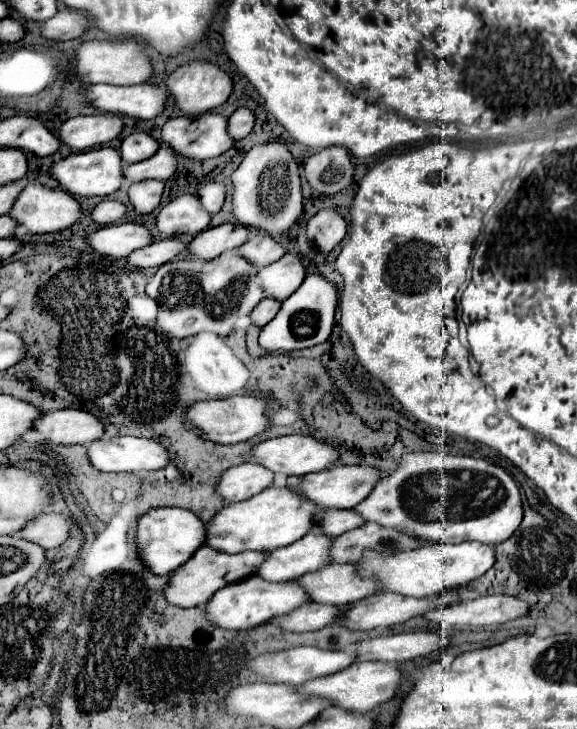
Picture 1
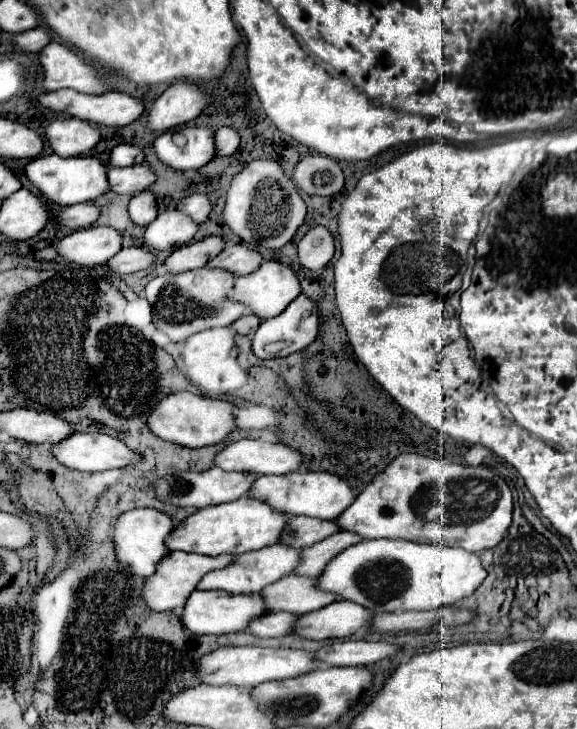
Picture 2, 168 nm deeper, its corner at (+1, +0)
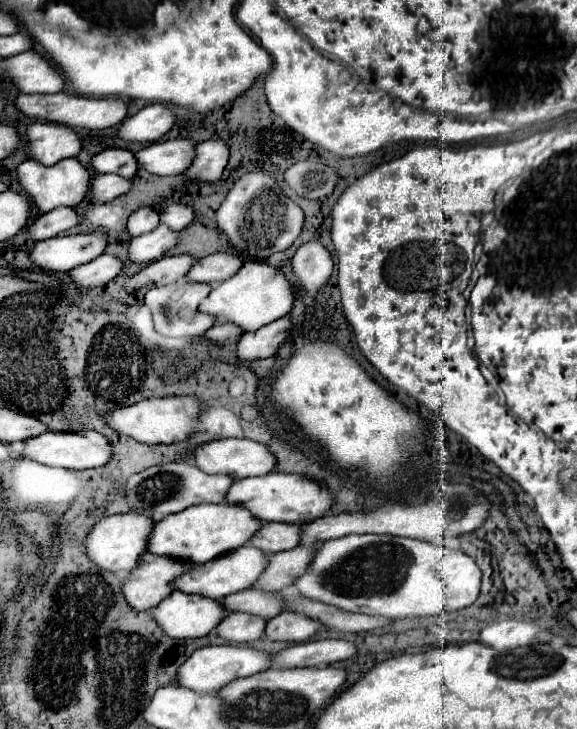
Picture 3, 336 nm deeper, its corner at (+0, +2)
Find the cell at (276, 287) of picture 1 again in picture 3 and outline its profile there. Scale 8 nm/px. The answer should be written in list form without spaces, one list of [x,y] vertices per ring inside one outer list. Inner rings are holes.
[[[248,260],[242,264],[242,268],[234,276],[230,276],[228,280],[224,280],[220,284],[214,284],[212,292],[198,306],[198,310],[202,314],[216,316],[222,322],[236,324],[238,328],[242,328],[242,332],[256,332],[262,326],[286,316],[292,308],[292,302],[294,302],[292,286],[284,278],[282,272],[278,272],[268,262]]]

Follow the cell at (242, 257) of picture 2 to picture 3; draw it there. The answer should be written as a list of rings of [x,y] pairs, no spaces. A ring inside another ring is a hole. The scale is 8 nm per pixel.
[[[216,252],[202,260],[198,260],[186,274],[188,282],[200,282],[200,284],[216,284],[226,280],[228,276],[236,274],[240,270],[242,260],[228,254],[228,252]]]

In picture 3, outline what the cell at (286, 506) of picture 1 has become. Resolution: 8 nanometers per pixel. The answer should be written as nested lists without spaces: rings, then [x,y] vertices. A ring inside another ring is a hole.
[[[198,504],[156,522],[148,534],[148,552],[202,564],[244,546],[256,528],[260,528],[260,520],[252,520],[242,508],[232,508],[230,504]]]

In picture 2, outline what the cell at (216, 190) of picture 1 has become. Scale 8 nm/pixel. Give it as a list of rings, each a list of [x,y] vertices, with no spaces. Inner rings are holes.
[[[191,194],[179,202],[179,208],[183,212],[187,212],[195,222],[201,224],[209,218],[213,204],[211,204],[211,198],[207,194]]]

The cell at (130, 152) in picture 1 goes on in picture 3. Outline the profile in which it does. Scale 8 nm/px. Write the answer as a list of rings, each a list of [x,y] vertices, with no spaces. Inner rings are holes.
[[[108,148],[92,158],[92,168],[98,174],[118,174],[122,178],[134,178],[138,164],[130,150]]]

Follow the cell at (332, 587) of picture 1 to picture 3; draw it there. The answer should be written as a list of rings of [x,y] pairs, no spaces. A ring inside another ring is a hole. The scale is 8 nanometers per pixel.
[[[254,588],[226,596],[224,600],[220,600],[220,604],[228,612],[246,612],[246,614],[254,614],[266,620],[280,614],[280,594],[256,592]]]

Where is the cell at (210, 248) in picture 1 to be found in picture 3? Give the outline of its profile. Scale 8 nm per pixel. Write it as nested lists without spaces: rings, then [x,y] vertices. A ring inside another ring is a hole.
[[[166,256],[162,260],[156,260],[152,264],[148,264],[146,268],[142,268],[138,274],[130,276],[124,282],[124,290],[126,292],[136,292],[142,286],[148,284],[168,284],[168,282],[178,282],[184,278],[184,272],[188,272],[188,268],[194,264],[192,256]]]

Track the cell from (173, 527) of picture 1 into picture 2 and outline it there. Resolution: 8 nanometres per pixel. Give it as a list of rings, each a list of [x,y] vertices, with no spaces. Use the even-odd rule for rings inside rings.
[[[137,508],[137,510],[129,510],[129,512],[121,514],[111,532],[119,562],[123,562],[123,566],[127,566],[127,570],[131,570],[133,574],[139,574],[143,578],[155,574],[157,564],[169,554],[169,548],[165,542],[169,538],[167,534],[171,534],[173,530],[175,530],[173,518],[155,508]]]

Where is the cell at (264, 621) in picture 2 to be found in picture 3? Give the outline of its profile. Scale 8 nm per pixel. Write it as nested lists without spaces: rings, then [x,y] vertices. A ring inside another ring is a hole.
[[[228,614],[218,626],[216,626],[216,636],[224,638],[230,642],[230,638],[262,638],[266,620],[260,620],[258,616],[248,616],[248,614]]]

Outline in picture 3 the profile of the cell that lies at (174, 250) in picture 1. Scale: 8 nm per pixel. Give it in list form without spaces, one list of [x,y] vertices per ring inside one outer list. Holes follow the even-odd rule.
[[[100,254],[96,260],[90,260],[86,264],[80,264],[78,268],[72,268],[68,274],[80,288],[98,288],[106,286],[112,278],[118,276],[122,268],[122,262],[110,254]]]

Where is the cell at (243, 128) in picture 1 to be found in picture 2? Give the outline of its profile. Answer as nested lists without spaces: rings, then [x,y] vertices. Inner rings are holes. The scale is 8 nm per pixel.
[[[223,126],[215,132],[217,156],[229,156],[239,148],[239,132],[233,126]]]

